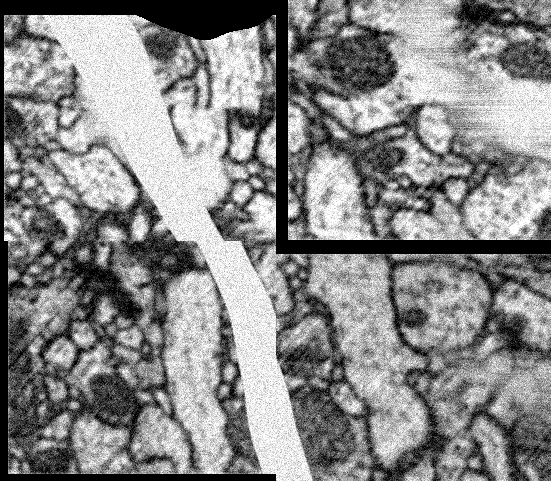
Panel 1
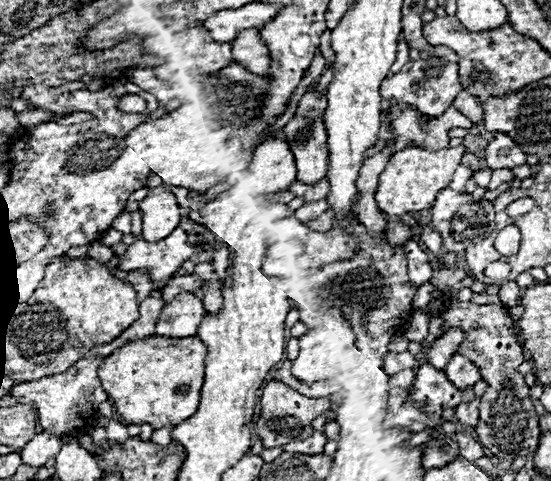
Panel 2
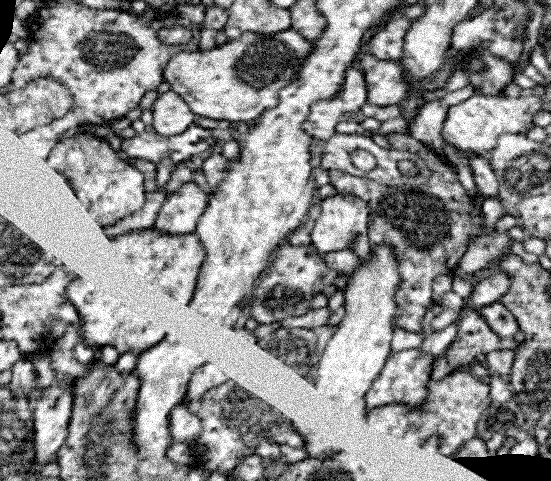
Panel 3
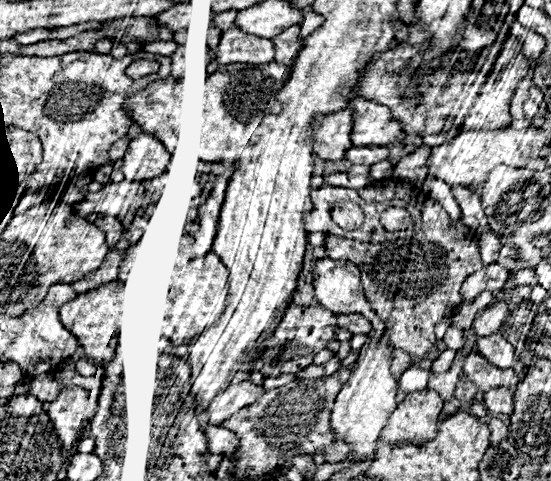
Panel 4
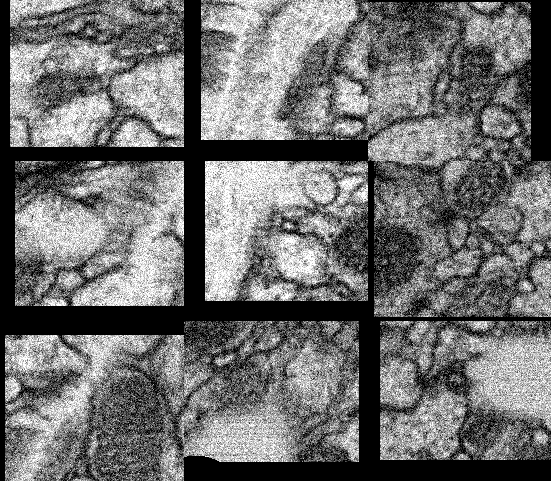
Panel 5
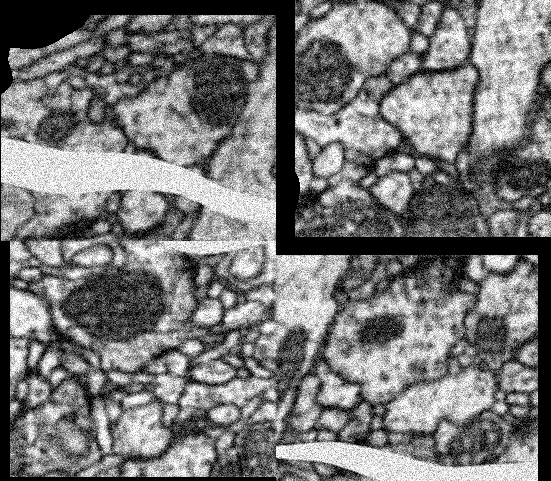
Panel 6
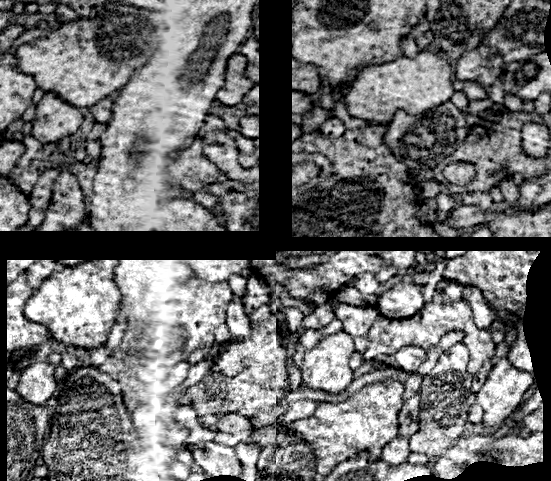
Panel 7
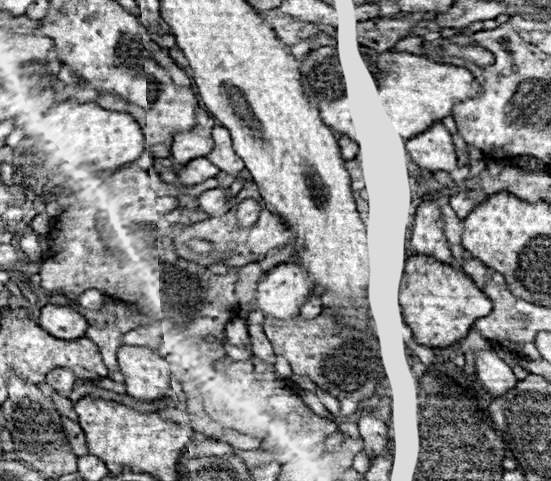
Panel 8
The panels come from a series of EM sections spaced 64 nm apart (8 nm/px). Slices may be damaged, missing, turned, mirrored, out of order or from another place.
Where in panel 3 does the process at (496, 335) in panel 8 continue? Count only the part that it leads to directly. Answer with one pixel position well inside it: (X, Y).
(37, 315)

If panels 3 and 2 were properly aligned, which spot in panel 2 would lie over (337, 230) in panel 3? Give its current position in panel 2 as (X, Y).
(316, 363)

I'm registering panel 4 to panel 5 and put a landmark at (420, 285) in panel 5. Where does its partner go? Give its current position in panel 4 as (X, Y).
(453, 299)

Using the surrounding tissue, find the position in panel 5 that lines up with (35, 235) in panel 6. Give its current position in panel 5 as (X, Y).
(28, 166)

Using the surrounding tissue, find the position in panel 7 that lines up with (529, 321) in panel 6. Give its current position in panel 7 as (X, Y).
(489, 2)

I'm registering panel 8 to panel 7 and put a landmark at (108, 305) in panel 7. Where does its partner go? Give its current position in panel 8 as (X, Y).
(412, 307)

